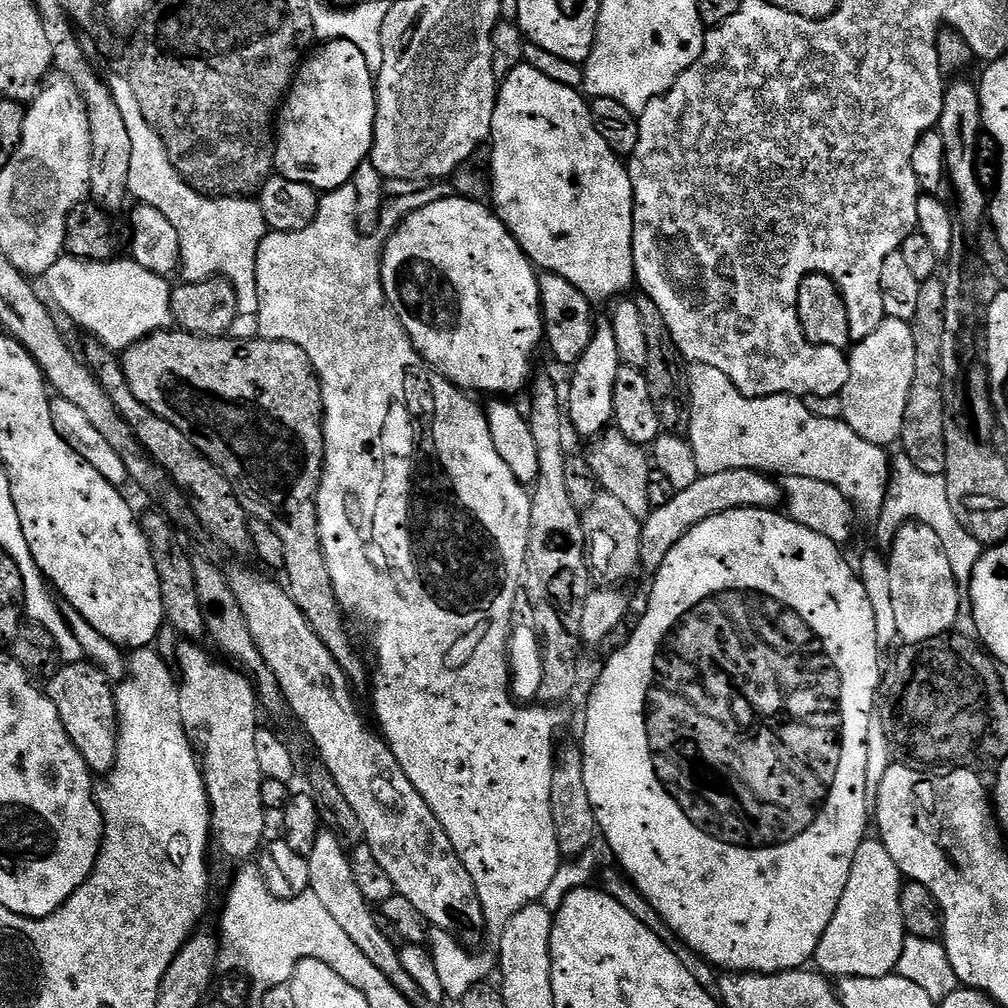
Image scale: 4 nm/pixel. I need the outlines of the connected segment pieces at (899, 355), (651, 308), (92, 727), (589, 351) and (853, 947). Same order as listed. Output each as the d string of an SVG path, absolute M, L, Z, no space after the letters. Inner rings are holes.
M884 319L862 343L847 353L850 378L839 394L842 419L871 444L896 444L902 434L906 402L914 382L914 334L906 320Z
M640 294L635 297L638 306L638 314L642 314L642 326L646 326L646 342L648 343L648 367L643 369L646 382L650 382L650 399L654 401L654 410L658 413L658 422L661 429L668 434L684 434L687 433L690 426L690 414L692 413L691 403L686 395L685 389L682 387L682 368L680 372L680 364L682 365L682 357L675 344L672 342L672 335L666 326L666 318L662 318L662 310L658 310L658 306L654 306L654 302L649 296Z
M91 662L64 664L46 684L48 700L54 702L54 710L58 710L58 718L70 742L78 750L78 754L82 754L88 771L93 774L109 772L118 754L120 737L120 721L116 714L118 697L112 693L112 688L113 681Z
M600 322L596 332L590 338L590 346L586 346L586 354L571 369L572 385L566 388L566 416L576 427L580 436L595 438L612 424L614 410L614 378L618 378L618 370L622 367L618 345L614 342L614 330L611 323Z
M866 838L860 843L850 866L850 882L846 882L838 910L834 910L834 918L830 918L830 926L826 926L826 934L818 942L815 967L829 978L893 975L906 939L900 905L900 891L904 886L898 866L890 858L890 850L886 850L879 838Z

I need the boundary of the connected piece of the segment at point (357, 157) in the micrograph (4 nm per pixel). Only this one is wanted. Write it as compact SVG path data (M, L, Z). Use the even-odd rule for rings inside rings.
M330 40L318 48L301 63L279 113L275 171L290 182L302 182L317 193L327 194L349 183L358 166L369 159L376 125L376 82L354 42Z

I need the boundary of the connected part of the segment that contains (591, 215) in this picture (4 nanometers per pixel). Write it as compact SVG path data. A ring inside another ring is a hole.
M522 63L515 68L510 75L499 85L496 94L496 105L494 106L494 122L492 123L492 134L490 145L492 144L492 160L490 159L490 171L492 174L492 194L491 203L494 211L500 217L500 221L507 226L508 232L518 242L520 249L526 253L529 260L537 269L544 272L553 272L566 282L574 282L582 294L592 301L593 305L600 306L607 300L615 301L623 297L628 287L636 284L636 267L634 266L634 198L632 197L632 183L625 161L606 146L602 134L598 134L594 126L592 109L589 101L577 89L570 86L562 86L562 82L553 82L546 78L546 74L534 70L534 66Z

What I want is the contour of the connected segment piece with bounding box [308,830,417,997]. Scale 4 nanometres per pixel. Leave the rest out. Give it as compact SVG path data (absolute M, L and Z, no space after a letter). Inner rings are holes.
M322 830L314 841L314 850L308 855L310 866L310 886L308 891L319 898L322 906L338 922L338 926L348 937L354 941L354 946L390 978L392 985L401 992L403 996L411 997L417 991L416 981L410 978L410 974L404 968L401 949L390 944L390 940L377 929L374 923L374 908L366 898L362 898L362 890L354 883L354 870L350 870L350 852L344 847L334 834Z

